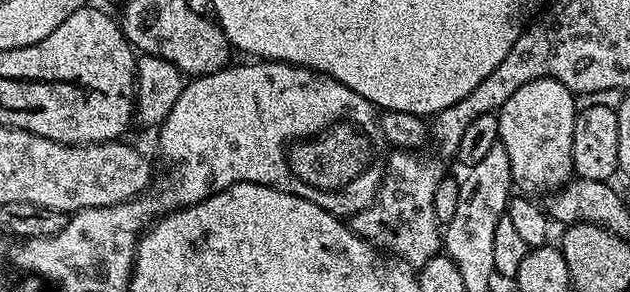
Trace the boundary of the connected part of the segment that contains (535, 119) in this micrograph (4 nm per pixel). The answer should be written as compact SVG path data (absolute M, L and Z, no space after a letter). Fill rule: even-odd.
M540 78L531 80L531 84L523 84L523 88L517 89L511 100L501 106L497 114L499 144L507 148L518 191L529 196L548 196L574 177L571 148L578 113L573 91L554 78Z

